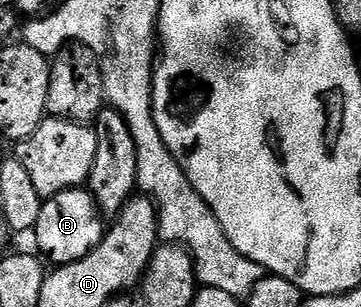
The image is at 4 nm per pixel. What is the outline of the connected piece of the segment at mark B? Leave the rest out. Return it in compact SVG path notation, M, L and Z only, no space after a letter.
M75 187L44 200L42 213L38 213L34 236L36 235L36 243L40 246L39 254L49 264L63 265L90 254L104 240L105 230L106 223L94 197L84 187Z

